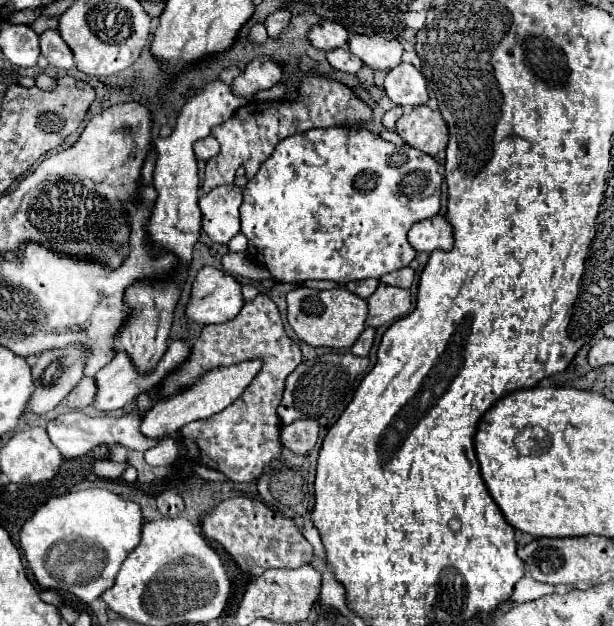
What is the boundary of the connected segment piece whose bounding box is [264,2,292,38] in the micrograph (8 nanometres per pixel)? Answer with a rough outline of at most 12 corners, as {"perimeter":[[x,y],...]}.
{"perimeter":[[284,6],[264,22],[268,36],[278,38],[290,26],[292,12]]}

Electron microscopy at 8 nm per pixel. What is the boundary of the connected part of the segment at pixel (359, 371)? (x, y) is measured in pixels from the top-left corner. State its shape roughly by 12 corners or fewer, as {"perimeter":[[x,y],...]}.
{"perimeter":[[330,352],[302,362],[278,408],[284,426],[338,418],[368,358]]}

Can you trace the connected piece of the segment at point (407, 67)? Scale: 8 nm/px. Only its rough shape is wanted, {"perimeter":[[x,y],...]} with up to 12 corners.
{"perimeter":[[412,64],[386,74],[384,90],[398,106],[428,102],[426,78]]}

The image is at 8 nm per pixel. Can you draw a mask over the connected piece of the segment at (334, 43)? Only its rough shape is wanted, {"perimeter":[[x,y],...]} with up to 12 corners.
{"perimeter":[[324,20],[308,34],[320,50],[348,42],[344,26]]}

